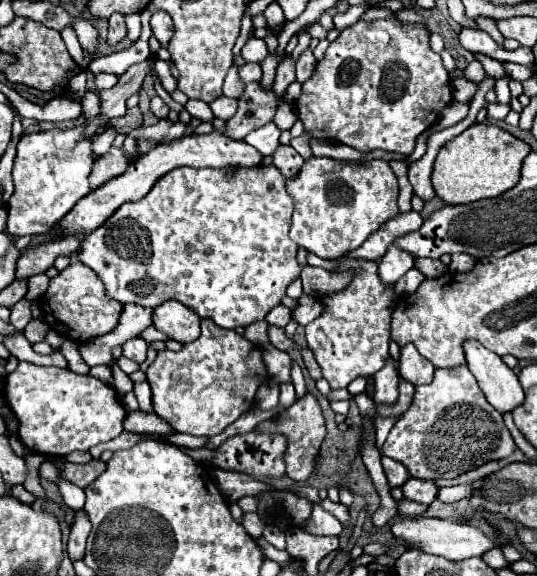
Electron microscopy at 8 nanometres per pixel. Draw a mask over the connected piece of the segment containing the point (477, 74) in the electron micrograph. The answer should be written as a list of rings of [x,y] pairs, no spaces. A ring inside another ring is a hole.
[[[472,60],[472,62],[466,66],[464,76],[466,76],[466,80],[480,84],[480,82],[486,78],[486,72],[484,72],[484,68],[482,68],[482,64],[480,64],[478,60]]]

